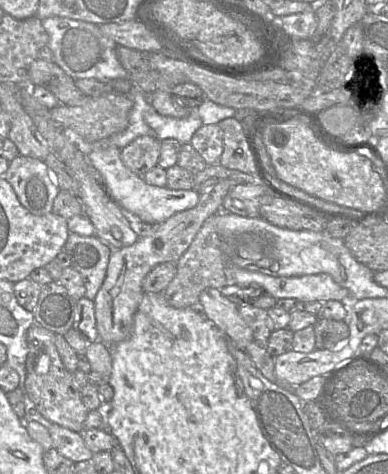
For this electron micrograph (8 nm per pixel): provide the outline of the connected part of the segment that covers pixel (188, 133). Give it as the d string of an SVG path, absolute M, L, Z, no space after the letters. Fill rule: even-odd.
M147 103L144 120L154 130L160 141L173 138L181 144L190 143L194 133L203 125L198 107L191 108L187 117L178 119L159 114L152 104Z

